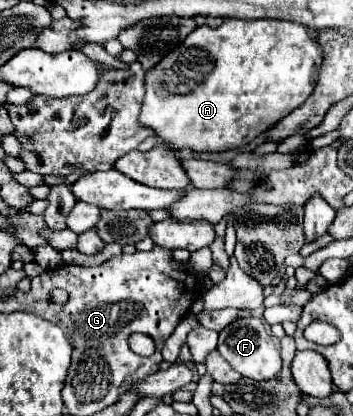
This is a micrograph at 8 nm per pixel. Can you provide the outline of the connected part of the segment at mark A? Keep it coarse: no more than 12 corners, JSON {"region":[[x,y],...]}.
{"region":[[279,20],[199,26],[145,72],[169,150],[249,144],[313,92]]}

